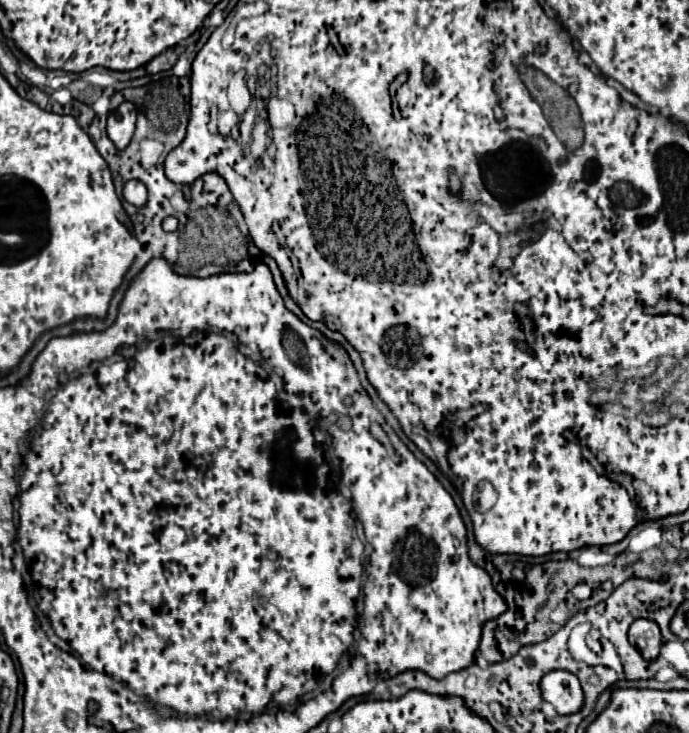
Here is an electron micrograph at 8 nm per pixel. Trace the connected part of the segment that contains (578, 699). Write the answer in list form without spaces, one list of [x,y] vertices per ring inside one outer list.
[[[550,671],[540,681],[542,697],[556,707],[560,715],[578,713],[584,705],[584,693],[580,681],[570,671]]]

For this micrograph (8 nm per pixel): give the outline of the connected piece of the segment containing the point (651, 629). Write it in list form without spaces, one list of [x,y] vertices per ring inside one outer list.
[[[636,619],[630,625],[628,639],[642,653],[644,659],[652,661],[652,659],[656,659],[660,655],[662,635],[660,635],[660,627],[654,621],[650,621],[650,619]]]

